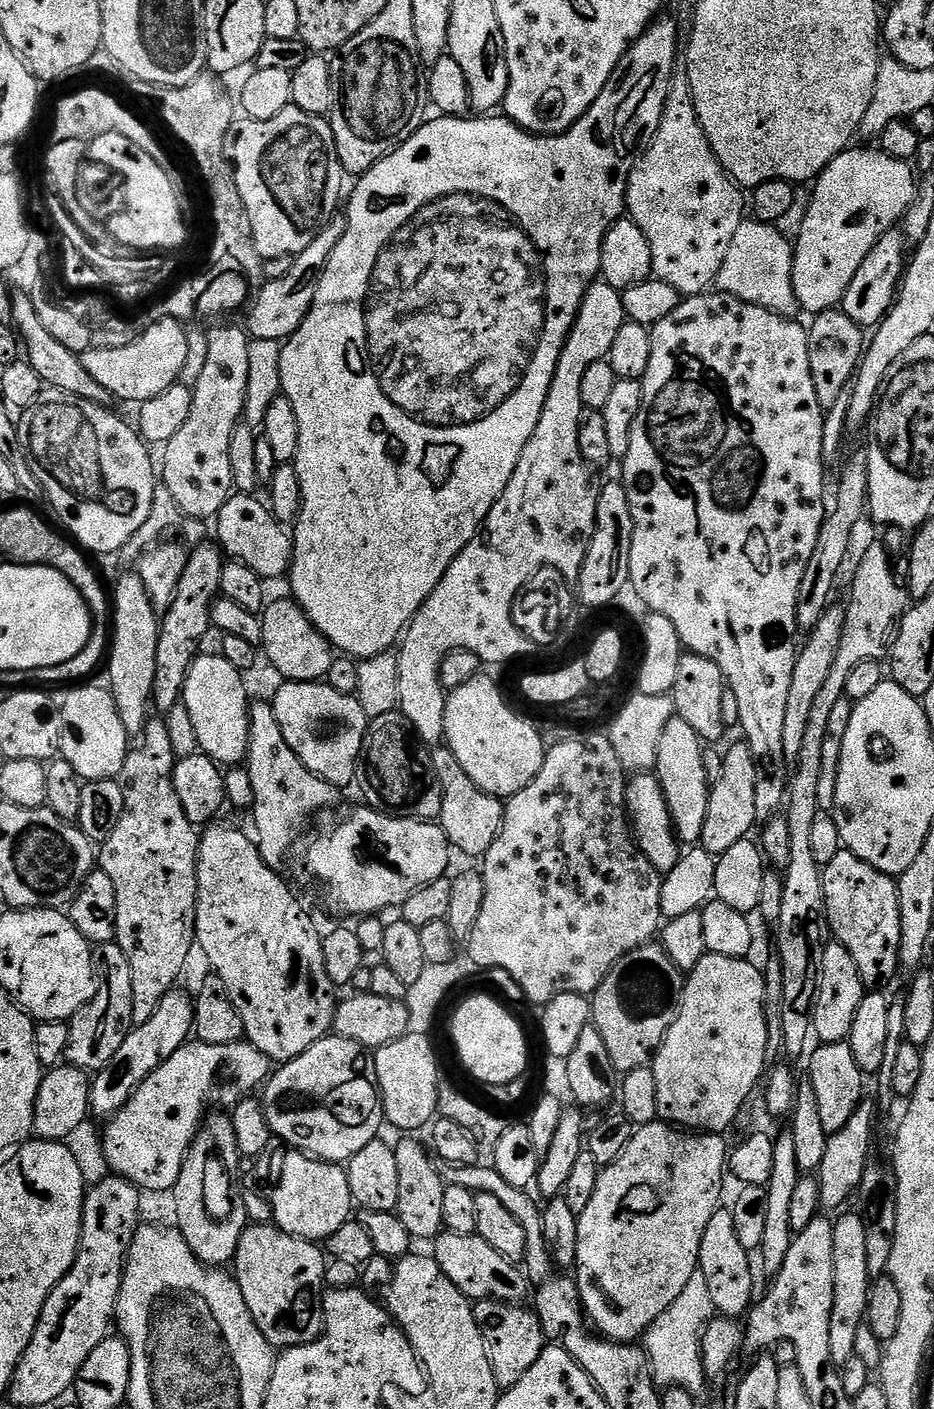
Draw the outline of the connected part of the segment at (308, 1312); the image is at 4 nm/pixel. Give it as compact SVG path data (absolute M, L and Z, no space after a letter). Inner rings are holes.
M275 1223L252 1224L244 1229L242 1238L238 1238L238 1250L234 1261L234 1279L246 1298L246 1306L262 1334L272 1344L273 1349L297 1348L303 1344L312 1344L319 1340L324 1331L324 1310L322 1293L324 1285L324 1260L326 1252L319 1243L303 1240L294 1234L286 1234Z

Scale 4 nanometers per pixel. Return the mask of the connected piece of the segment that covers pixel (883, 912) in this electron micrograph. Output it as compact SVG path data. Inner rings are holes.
M847 850L834 854L834 859L823 865L822 871L828 926L835 943L843 946L850 954L850 958L854 958L854 966L858 966L860 981L864 983L865 989L883 989L885 987L883 984L887 980L894 979L896 972L901 971L900 935L902 926L898 918L898 890L895 879L887 876L885 872L879 872L874 866L862 862L862 858L858 858L853 852Z

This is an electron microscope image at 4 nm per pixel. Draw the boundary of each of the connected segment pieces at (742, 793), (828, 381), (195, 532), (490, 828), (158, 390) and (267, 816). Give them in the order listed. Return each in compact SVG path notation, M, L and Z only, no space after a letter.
M737 742L732 749L724 752L722 774L711 781L706 806L706 823L702 825L702 838L699 847L704 848L719 858L723 852L730 850L734 842L745 839L752 827L758 824L754 810L754 777L757 773L756 760L750 754L747 744Z
M843 310L817 312L807 325L810 350L810 378L814 378L814 394L824 409L834 406L842 390L850 387L866 347L865 329L859 328Z
M158 486L154 490L154 502L150 506L150 518L142 522L142 530L130 538L130 542L122 549L122 557L129 564L133 573L140 576L150 594L152 604L157 610L172 605L172 596L178 590L178 582L182 578L182 570L186 570L186 562L190 562L190 554L198 545L205 543L203 519L196 519L179 508L170 490Z
M447 746L433 747L430 755L432 769L442 790L442 814L438 823L443 828L449 845L457 853L465 852L468 856L483 857L500 833L504 821L505 801L501 797L486 794L478 786L474 786L474 782L470 782L470 774L462 770L458 758L454 758L454 754Z
M163 317L160 321L152 322L149 328L131 342L128 346L118 346L117 349L98 349L91 348L88 352L80 353L80 361L82 366L86 366L86 370L98 382L98 386L102 386L102 390L110 390L110 394L114 394L117 401L133 406L145 404L150 398L154 398L157 394L162 394L162 390L170 390L172 384L177 383L182 374L182 365L186 363L186 350L188 349L188 328L181 321L175 320L174 317Z
M256 702L248 709L250 714L250 742L246 767L254 782L254 802L250 809L256 823L254 839L262 858L271 868L279 869L296 839L304 832L308 819L319 808L328 808L335 802L338 790L330 782L318 778L290 750L290 742L282 735L282 726L274 718L271 703Z

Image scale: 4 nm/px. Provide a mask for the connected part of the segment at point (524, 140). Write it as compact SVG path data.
M664 19L653 20L648 25L648 29L628 47L628 52L618 62L614 74L610 74L606 86L602 86L602 94L598 94L598 98L594 98L590 110L586 110L586 114L582 114L582 118L578 118L574 122L574 126L570 126L565 132L560 132L556 136L538 136L534 132L527 132L525 128L519 128L514 121L500 114L484 114L479 118L472 118L476 120L441 115L436 118L440 120L429 119L406 143L395 148L390 155L383 156L369 172L364 173L355 181L356 189L353 190L352 197L349 200L347 197L346 200L348 225L342 234L342 242L338 242L338 246L334 246L334 254L330 254L330 262L326 262L326 270L320 276L316 291L318 295L326 296L326 298L334 300L336 304L312 304L312 308L314 310L386 310L386 316L408 316L408 342L398 342L392 348L388 348L386 352L334 352L330 348L316 348L314 340L296 332L283 341L280 349L279 386L279 391L286 398L290 398L290 403L294 405L294 414L298 414L298 454L294 463L298 482L302 482L302 510L300 517L296 519L292 536L290 577L292 576L293 593L291 592L291 595L300 605L301 610L310 618L310 622L315 628L330 641L333 649L339 650L343 655L361 661L387 653L392 648L391 644L395 645L403 637L408 623L418 614L418 610L424 605L426 598L430 598L430 594L434 594L434 586L438 586L438 582L442 582L442 574L446 574L446 570L450 570L450 562L454 562L454 558L458 558L460 551L476 537L477 532L484 525L484 520L490 514L494 502L498 502L498 498L502 498L502 494L514 474L514 466L518 466L518 458L522 458L522 450L526 450L526 442L530 442L530 434L534 434L534 430L538 426L538 418L542 418L542 406L546 406L546 394L550 394L550 382L554 382L554 370L558 366L562 346L566 342L576 321L578 310L582 306L582 298L586 294L586 290L600 276L602 242L606 238L608 227L625 215L628 199L628 173L631 172L645 148L651 146L652 140L658 134L658 126L662 122L670 82L678 67L676 51L679 48L681 51L682 48L682 32L680 36L679 30L681 31L681 29L678 27L677 21Z

